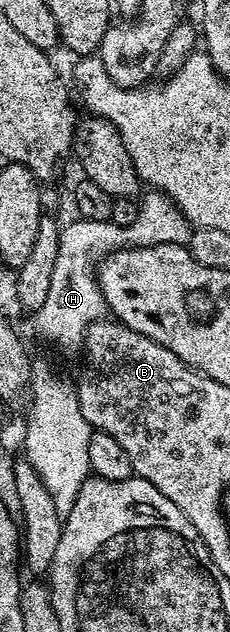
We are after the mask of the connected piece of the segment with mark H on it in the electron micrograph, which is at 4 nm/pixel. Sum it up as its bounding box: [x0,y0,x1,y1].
[36,190,194,348]

